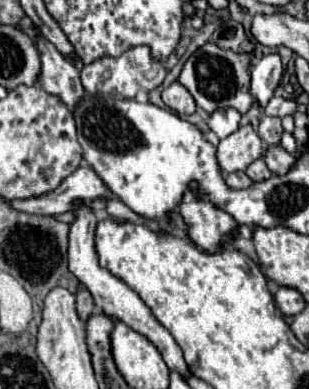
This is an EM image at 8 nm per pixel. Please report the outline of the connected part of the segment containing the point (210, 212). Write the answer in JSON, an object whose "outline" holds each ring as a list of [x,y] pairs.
{"outline":[[[196,181],[188,185],[184,191],[184,197],[178,205],[178,211],[182,213],[190,239],[204,251],[216,251],[220,243],[228,237],[232,237],[232,229],[238,225],[228,213],[222,209],[216,209],[206,199],[200,199],[202,191],[198,189]]]}

